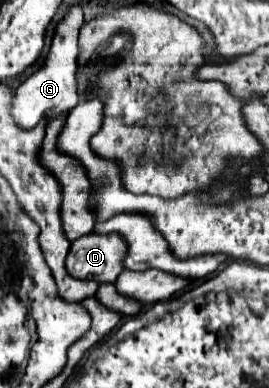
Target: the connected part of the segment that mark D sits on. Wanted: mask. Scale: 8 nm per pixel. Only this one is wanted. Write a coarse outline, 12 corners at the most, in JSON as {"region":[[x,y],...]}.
{"region":[[117,234],[81,236],[65,260],[77,280],[113,282],[127,246]]}

